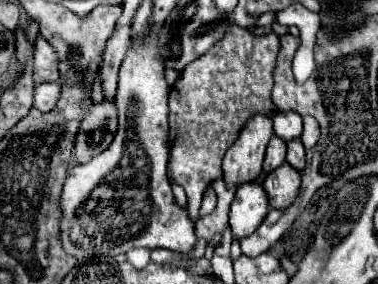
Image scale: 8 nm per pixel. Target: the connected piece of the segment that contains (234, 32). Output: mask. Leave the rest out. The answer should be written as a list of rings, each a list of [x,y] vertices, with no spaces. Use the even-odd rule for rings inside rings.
[[[227,23],[225,35],[197,61],[189,63],[175,85],[169,91],[169,179],[175,185],[181,185],[187,193],[189,199],[189,217],[195,223],[201,219],[201,201],[205,189],[217,179],[223,177],[221,161],[227,151],[227,147],[237,139],[239,131],[245,125],[245,119],[249,119],[255,113],[265,113],[265,115],[275,115],[277,109],[271,103],[271,87],[273,87],[273,71],[277,65],[277,55],[279,55],[279,35],[273,31],[255,37],[243,27],[235,27],[235,23]]]

